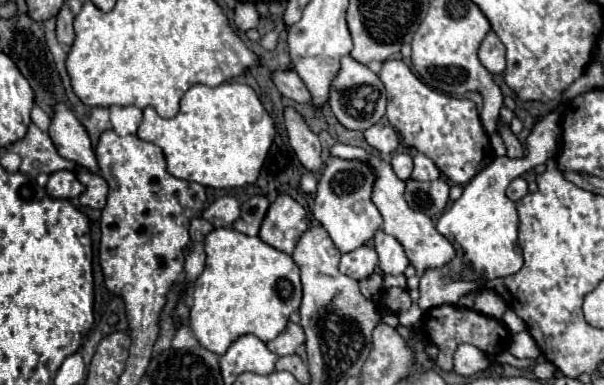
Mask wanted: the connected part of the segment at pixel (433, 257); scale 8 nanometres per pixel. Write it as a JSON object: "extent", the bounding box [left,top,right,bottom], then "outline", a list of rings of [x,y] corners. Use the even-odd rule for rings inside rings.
{"extent":[330,143,456,273],"outline":[[[336,143],[336,145],[330,149],[330,155],[332,155],[332,157],[338,155],[338,157],[344,157],[344,159],[366,159],[366,161],[370,161],[370,165],[374,167],[374,171],[376,171],[376,175],[378,175],[378,179],[376,179],[376,183],[374,183],[372,201],[374,201],[374,205],[378,207],[378,211],[382,213],[382,217],[384,217],[382,229],[384,229],[384,233],[388,233],[388,235],[392,235],[392,237],[396,237],[396,239],[400,241],[400,245],[404,247],[408,259],[412,259],[412,265],[416,267],[418,273],[424,273],[426,269],[444,267],[446,263],[450,263],[450,259],[454,259],[454,255],[456,255],[454,245],[452,245],[444,235],[440,235],[440,233],[436,231],[432,219],[430,219],[428,215],[422,215],[420,211],[412,211],[412,209],[408,207],[408,203],[404,201],[404,193],[402,193],[404,183],[394,175],[390,163],[384,163],[384,161],[380,161],[378,157],[368,155],[368,153],[366,153],[364,149],[360,149],[360,147],[350,147],[350,145],[340,145],[340,143]]]}

